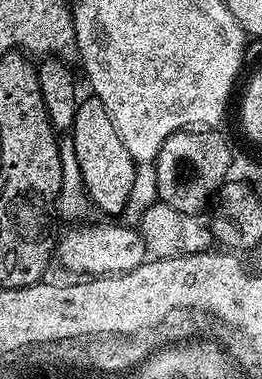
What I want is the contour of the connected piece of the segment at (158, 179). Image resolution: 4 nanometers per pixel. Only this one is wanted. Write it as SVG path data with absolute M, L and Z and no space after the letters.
M215 129L178 131L167 138L165 145L161 145L153 164L158 202L190 215L199 215L212 206L227 179L233 154L233 147L227 144L226 137L217 132Z

